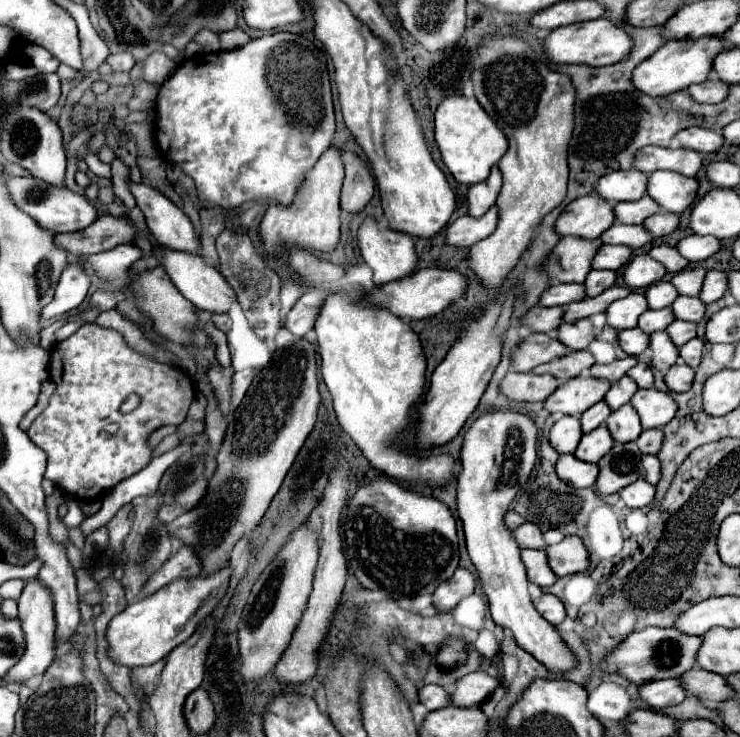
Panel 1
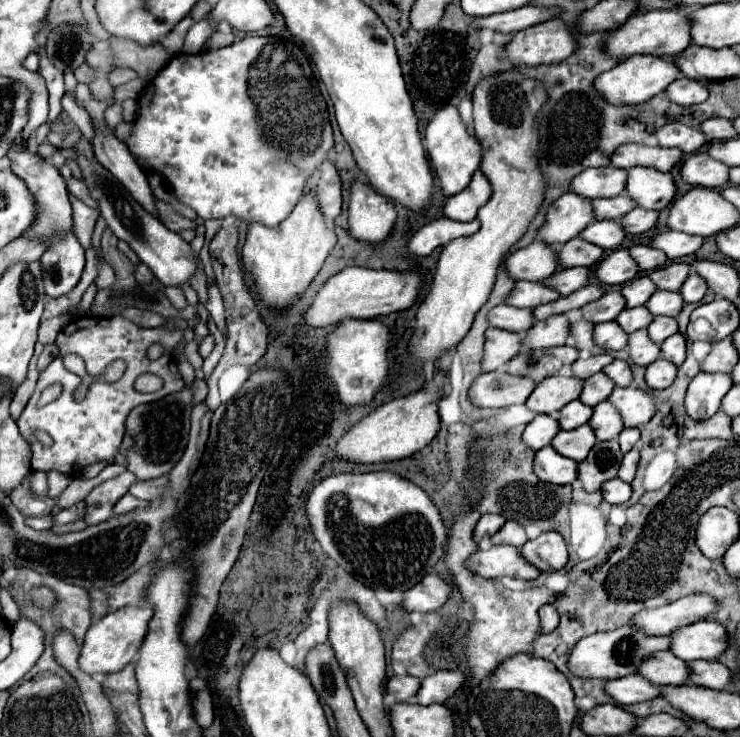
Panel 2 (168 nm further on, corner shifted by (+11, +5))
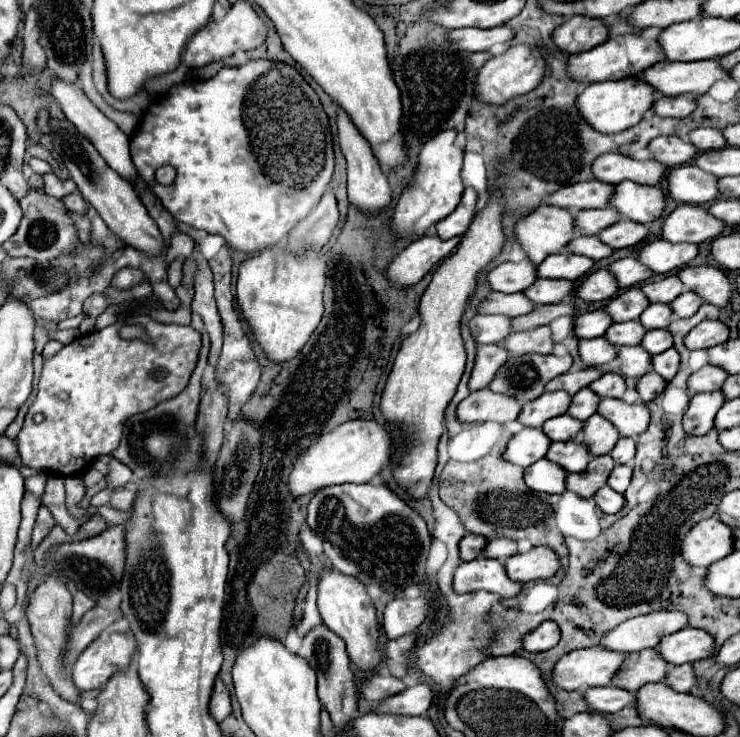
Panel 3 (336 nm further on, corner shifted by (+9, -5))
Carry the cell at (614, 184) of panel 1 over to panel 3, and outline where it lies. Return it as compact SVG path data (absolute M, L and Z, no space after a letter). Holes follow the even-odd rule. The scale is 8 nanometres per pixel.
M588 180L588 182L562 186L560 190L548 194L542 204L568 208L568 210L604 208L604 206L608 206L608 200L610 200L612 192L614 192L614 186L610 186L606 182Z

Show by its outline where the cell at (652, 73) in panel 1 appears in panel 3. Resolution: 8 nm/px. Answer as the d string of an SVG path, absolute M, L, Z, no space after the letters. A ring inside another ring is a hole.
M622 78L612 82L596 82L584 88L584 92L576 98L576 108L580 118L590 124L594 130L602 134L616 134L622 130L632 128L642 120L642 116L650 110L650 104L654 102L656 92L648 84L642 84L636 78Z

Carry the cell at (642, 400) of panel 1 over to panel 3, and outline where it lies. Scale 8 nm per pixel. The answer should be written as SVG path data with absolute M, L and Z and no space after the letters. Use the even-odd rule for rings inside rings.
M602 398L596 412L604 416L622 436L638 436L650 422L646 404L626 404L624 400L616 398Z

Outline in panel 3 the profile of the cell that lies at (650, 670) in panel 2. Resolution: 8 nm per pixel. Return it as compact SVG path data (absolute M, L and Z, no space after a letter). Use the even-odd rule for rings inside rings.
M640 650L640 652L630 652L618 674L614 674L611 685L636 692L642 684L648 682L664 682L666 676L666 662L658 656L656 650Z

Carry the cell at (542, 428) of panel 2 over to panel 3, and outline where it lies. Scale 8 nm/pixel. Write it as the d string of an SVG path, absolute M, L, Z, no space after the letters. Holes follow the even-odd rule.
M524 428L518 434L514 434L506 446L506 460L516 466L530 466L536 460L546 456L546 448L550 446L550 440L544 432L538 428Z

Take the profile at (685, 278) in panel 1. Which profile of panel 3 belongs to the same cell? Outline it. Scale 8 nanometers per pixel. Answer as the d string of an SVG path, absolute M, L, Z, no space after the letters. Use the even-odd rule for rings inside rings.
M666 276L658 282L644 282L640 286L644 296L650 302L660 302L660 304L670 304L674 298L678 298L684 292L684 284L678 280L678 276Z

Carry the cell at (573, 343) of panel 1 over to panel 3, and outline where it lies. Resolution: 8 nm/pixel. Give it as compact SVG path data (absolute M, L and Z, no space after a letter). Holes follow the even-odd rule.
M540 326L540 328L532 328L532 330L524 330L524 332L512 332L508 334L500 346L506 348L510 354L522 356L528 352L536 352L536 354L550 354L552 352L552 338L550 338L550 328L548 326Z

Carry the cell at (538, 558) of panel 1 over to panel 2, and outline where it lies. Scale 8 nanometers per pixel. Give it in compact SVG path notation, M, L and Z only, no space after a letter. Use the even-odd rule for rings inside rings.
M492 546L486 552L478 550L476 554L468 558L466 566L472 572L480 574L482 578L512 576L512 578L522 578L522 580L534 580L540 576L540 570L528 564L528 560L522 558L516 546Z

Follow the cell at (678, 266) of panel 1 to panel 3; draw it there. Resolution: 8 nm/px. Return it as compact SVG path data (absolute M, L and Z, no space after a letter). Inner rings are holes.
M622 258L616 260L608 266L608 270L614 274L616 282L620 288L630 288L630 286L638 286L642 282L646 282L652 272L648 268L642 268L642 264L638 264L636 258Z

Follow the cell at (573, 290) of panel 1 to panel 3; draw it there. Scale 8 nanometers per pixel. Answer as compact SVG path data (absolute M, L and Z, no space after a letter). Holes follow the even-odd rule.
M490 292L486 300L480 302L478 314L504 314L508 318L522 316L526 312L532 312L532 302L526 300L522 292L518 294L502 294L502 292Z

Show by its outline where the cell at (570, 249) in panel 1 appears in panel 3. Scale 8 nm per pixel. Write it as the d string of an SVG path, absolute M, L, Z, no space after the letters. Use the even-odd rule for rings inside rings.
M528 260L522 262L502 262L486 274L486 282L494 292L522 292L526 286L534 284L534 266Z

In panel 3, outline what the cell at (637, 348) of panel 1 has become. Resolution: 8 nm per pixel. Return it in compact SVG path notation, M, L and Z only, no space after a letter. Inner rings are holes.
M602 336L602 338L590 338L590 340L580 340L578 342L578 352L580 358L586 366L602 366L608 364L610 360L616 358L616 348L610 346L610 342Z

